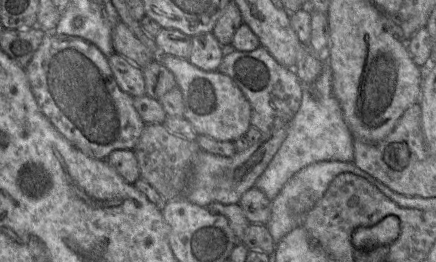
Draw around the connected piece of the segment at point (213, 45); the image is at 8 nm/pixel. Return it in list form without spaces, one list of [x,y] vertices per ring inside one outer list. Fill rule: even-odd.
[[[212,32],[192,37],[189,62],[204,71],[218,71],[224,48]]]

